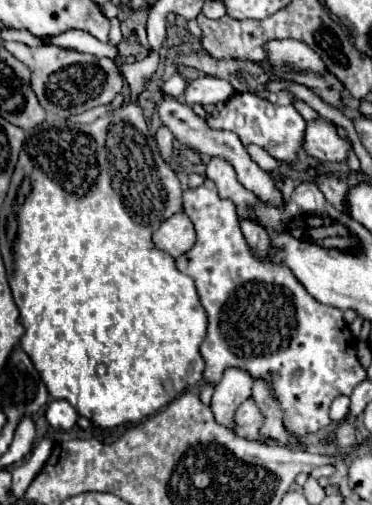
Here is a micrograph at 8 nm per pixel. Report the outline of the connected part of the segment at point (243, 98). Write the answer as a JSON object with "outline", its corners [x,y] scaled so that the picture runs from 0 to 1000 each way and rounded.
{"outline":[[[656,180],[656,184],[629,184],[618,196],[608,196],[602,212],[591,216],[586,228],[559,232],[559,248],[575,255],[613,255],[629,259],[656,287],[688,283],[699,291],[710,291],[720,303],[731,303],[731,311],[763,319],[763,323],[790,323],[796,335],[823,335],[823,331],[844,331],[849,339],[860,335],[855,315],[828,311],[812,299],[812,275],[817,275],[817,251],[823,240],[812,236],[812,228],[790,216],[790,208],[742,208],[726,204],[704,192],[694,192],[677,180]]]}

